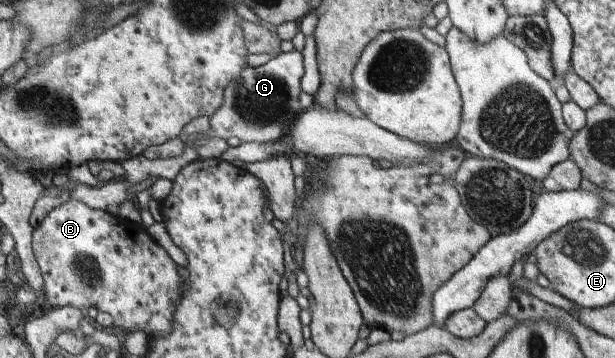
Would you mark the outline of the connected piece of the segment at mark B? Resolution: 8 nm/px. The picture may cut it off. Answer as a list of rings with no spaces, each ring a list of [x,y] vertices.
[[[71,199],[54,207],[39,224],[39,227],[34,228],[31,246],[43,277],[43,288],[45,289],[47,305],[51,305],[54,308],[66,308],[70,306],[79,310],[96,307],[99,312],[109,313],[113,317],[114,325],[124,327],[128,332],[143,331],[150,337],[161,338],[173,331],[173,316],[177,311],[177,305],[182,297],[182,293],[186,291],[187,283],[178,274],[177,263],[168,256],[168,253],[162,246],[156,241],[152,241],[152,237],[146,233],[146,227],[142,227],[142,224],[130,222],[119,215],[114,217],[114,215],[110,215],[110,212],[94,209],[88,207],[88,205],[82,203],[80,200]]]

